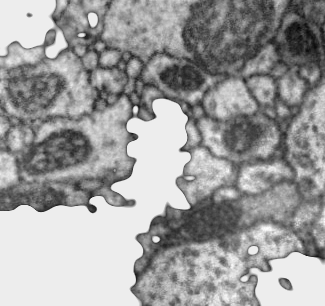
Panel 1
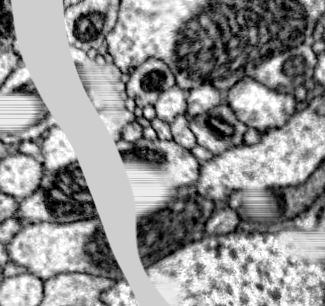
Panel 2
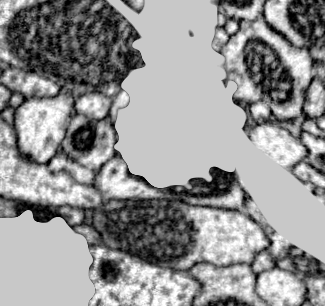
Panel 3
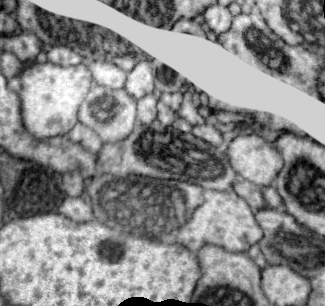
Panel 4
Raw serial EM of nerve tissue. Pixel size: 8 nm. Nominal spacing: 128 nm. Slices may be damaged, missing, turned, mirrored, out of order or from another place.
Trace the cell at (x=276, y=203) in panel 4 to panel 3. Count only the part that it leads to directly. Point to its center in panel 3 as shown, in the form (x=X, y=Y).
(x=305, y=172)

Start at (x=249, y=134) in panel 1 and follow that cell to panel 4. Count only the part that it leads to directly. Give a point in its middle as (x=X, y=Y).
(x=113, y=113)

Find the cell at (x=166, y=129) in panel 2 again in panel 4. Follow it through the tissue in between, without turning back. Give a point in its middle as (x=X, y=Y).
(x=166, y=116)

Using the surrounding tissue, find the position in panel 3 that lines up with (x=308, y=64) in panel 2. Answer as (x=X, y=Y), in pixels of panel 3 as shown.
(x=7, y=80)

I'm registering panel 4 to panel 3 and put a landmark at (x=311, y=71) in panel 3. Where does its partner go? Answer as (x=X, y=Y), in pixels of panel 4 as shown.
(x=321, y=61)

